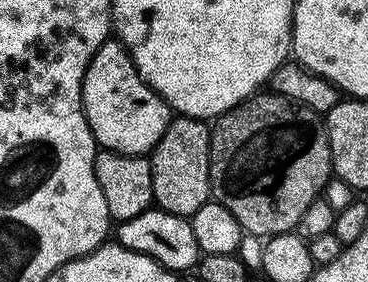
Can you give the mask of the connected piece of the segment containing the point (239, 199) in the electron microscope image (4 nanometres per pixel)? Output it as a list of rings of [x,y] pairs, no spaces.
[[[260,92],[255,97],[250,98],[248,102],[242,102],[235,110],[223,115],[214,123],[211,131],[211,193],[214,201],[224,206],[237,220],[244,235],[262,240],[270,240],[275,237],[281,237],[282,234],[294,234],[298,231],[300,224],[305,220],[305,212],[313,207],[315,201],[319,200],[327,190],[327,185],[333,179],[331,169],[331,149],[329,148],[329,136],[327,135],[326,125],[319,124],[314,126],[310,113],[304,112],[298,105],[285,99],[276,92]]]

